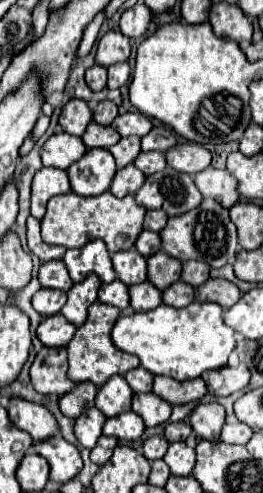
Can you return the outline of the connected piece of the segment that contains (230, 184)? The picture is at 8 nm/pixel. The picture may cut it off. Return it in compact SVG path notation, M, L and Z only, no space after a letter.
M207 167L207 169L199 171L193 179L195 179L195 185L203 197L217 199L225 209L233 207L239 199L237 181L225 169Z

